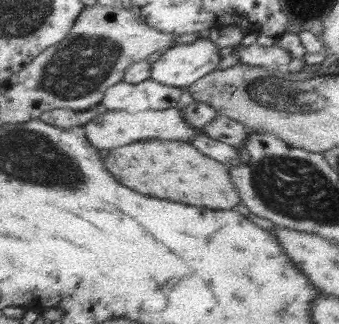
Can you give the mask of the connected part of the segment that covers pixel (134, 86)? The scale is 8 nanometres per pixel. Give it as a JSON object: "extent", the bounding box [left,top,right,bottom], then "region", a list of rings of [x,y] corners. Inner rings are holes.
{"extent":[102,78,183,114],"region":[[[153,78],[143,83],[117,83],[107,90],[102,104],[109,110],[136,114],[145,110],[176,108],[183,97],[183,88],[168,86]]]}

